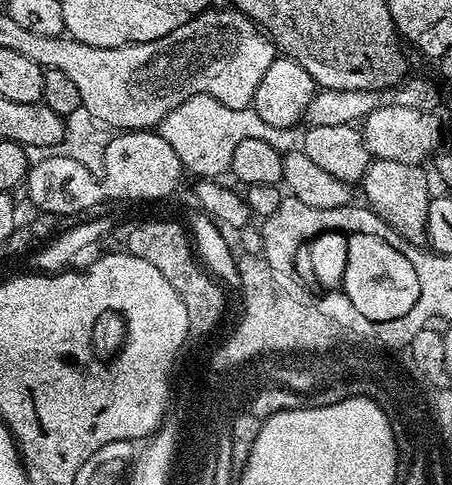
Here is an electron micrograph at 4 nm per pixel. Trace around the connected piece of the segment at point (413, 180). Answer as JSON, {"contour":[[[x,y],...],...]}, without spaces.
{"contour":[[[372,159],[362,180],[367,206],[391,225],[398,234],[414,246],[423,248],[428,242],[426,213],[434,194],[428,188],[428,175],[421,165],[406,165],[402,161]]]}

